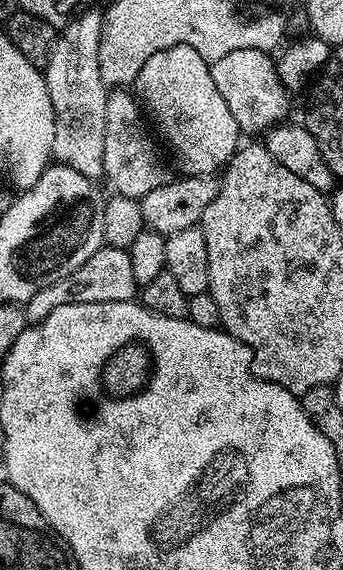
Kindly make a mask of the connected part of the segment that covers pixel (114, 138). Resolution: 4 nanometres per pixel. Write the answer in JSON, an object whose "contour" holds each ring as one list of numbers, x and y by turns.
{"contour":[[117,89,107,101,107,121,105,122,105,163,104,178,109,179,112,190,119,195,126,195,140,201,151,189,159,189,159,185,168,183,171,172,165,168,161,155,157,152,157,143,149,136,150,128,145,128,142,108,138,100,128,90]]}

